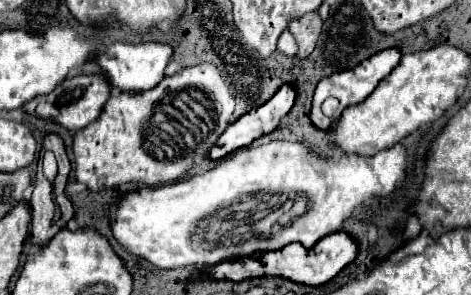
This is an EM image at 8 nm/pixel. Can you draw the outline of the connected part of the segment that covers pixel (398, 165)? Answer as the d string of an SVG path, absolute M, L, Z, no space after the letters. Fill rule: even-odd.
M284 85L270 101L256 109L250 109L234 123L230 123L230 127L226 127L226 131L218 137L218 143L210 149L210 155L206 155L206 159L218 161L226 155L228 157L210 171L194 175L186 181L176 181L160 187L144 187L126 193L120 201L112 203L112 235L122 245L122 249L160 269L178 269L190 265L212 267L220 261L246 257L256 251L276 251L294 241L302 243L304 247L312 247L322 237L340 231L342 223L358 205L370 203L372 197L390 195L406 179L406 153L402 145L384 149L374 157L342 155L338 161L316 157L296 141L270 141L266 145L246 147L258 137L272 133L280 125L282 117L286 117L292 109L294 99L296 89L292 85Z

